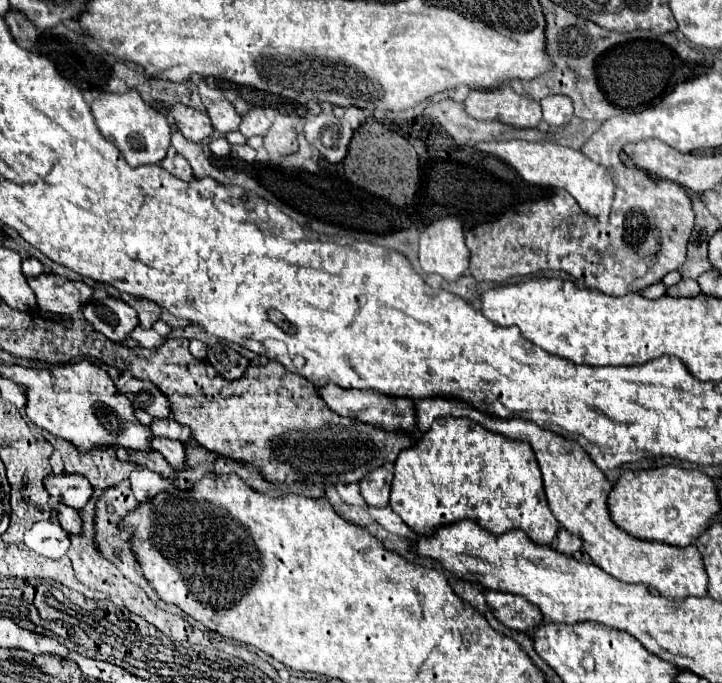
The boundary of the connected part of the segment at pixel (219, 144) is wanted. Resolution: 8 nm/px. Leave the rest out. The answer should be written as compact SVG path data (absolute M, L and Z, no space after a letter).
M225 138L211 140L209 148L211 148L211 152L213 152L215 156L229 156L229 152L231 152L231 144L229 144Z

